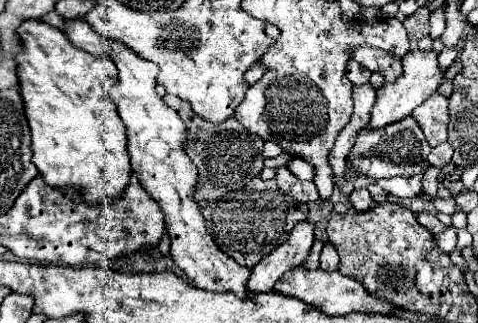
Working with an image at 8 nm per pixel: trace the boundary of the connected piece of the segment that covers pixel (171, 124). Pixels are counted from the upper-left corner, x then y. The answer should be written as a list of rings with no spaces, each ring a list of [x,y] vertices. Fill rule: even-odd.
[[[67,19],[65,33],[75,47],[81,47],[99,57],[107,57],[119,69],[119,83],[115,89],[111,89],[111,97],[117,103],[119,115],[129,133],[127,151],[131,157],[133,173],[137,175],[141,187],[153,197],[153,201],[161,207],[165,215],[165,231],[171,239],[173,261],[201,289],[233,291],[235,295],[243,297],[249,295],[245,283],[251,275],[251,269],[241,267],[237,261],[225,255],[205,229],[201,207],[193,197],[197,185],[197,167],[185,153],[189,129],[185,127],[183,119],[175,113],[175,109],[165,105],[155,91],[159,67],[151,61],[143,61],[137,53],[131,53],[131,49],[123,49],[123,45],[119,45],[117,41],[111,41],[109,37],[95,33],[95,29],[91,29],[91,25],[87,25],[85,21]]]

